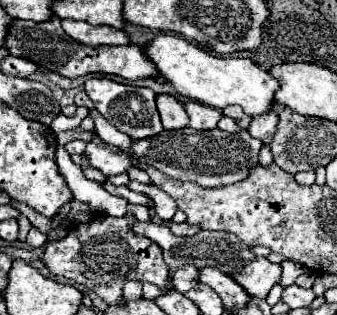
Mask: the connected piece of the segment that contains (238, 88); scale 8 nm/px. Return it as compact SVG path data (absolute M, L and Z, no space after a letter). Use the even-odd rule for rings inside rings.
M159 34L145 46L145 56L155 64L159 76L175 88L183 98L203 102L213 108L225 108L237 104L245 114L257 116L269 112L273 106L273 94L277 90L277 80L257 66L249 58L223 58L205 52L203 48L187 42L175 34Z

